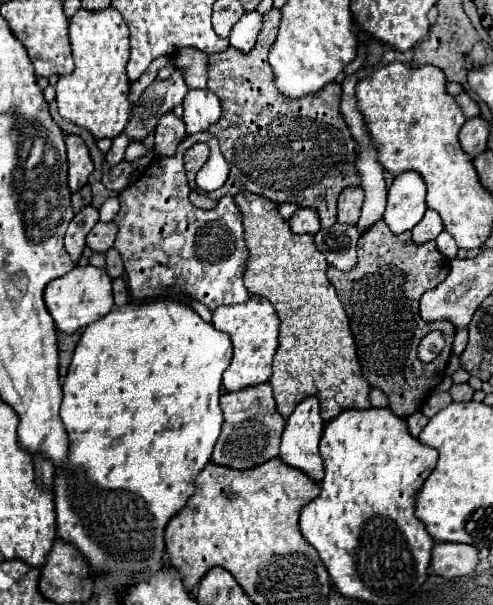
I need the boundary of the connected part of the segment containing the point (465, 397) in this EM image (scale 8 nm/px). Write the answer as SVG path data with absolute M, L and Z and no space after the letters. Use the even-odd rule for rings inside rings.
M461 383L461 385L453 385L449 389L453 401L471 401L473 399L473 389L469 387L469 383Z

